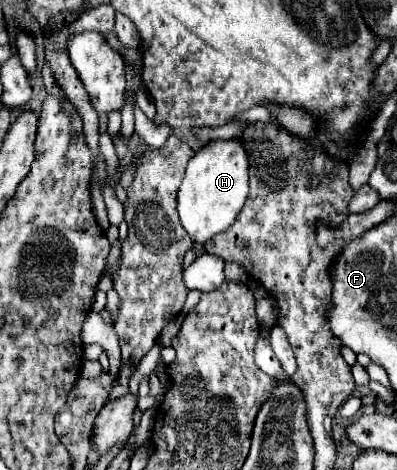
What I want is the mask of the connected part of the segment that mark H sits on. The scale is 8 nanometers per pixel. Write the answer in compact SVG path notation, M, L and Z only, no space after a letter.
M212 140L188 162L186 176L178 190L178 216L184 230L196 244L228 230L248 196L248 156L236 140Z

